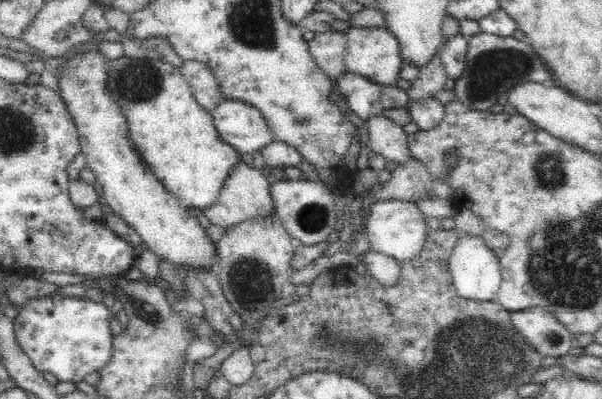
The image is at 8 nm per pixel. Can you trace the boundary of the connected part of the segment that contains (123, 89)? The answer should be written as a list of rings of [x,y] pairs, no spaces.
[[[124,57],[119,66],[112,64],[108,71],[108,92],[112,94],[126,116],[131,140],[145,164],[181,207],[194,214],[204,212],[218,202],[226,178],[242,161],[242,153],[220,138],[210,111],[205,110],[196,101],[180,68],[161,60]]]

